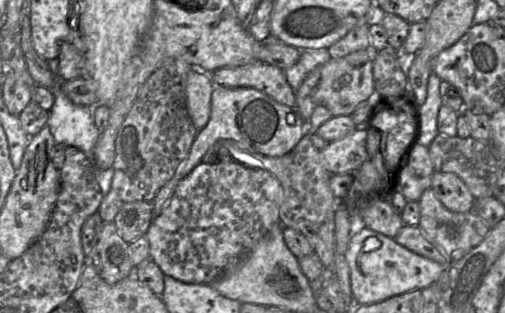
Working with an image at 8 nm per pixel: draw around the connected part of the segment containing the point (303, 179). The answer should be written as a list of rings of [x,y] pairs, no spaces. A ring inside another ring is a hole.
[[[304,134],[291,151],[280,157],[267,157],[255,153],[231,140],[218,140],[207,150],[201,162],[207,164],[237,162],[252,169],[270,172],[281,186],[279,219],[282,226],[301,232],[311,243],[324,267],[334,266],[334,215],[338,200],[334,198],[329,185],[332,175],[323,165],[320,150],[314,147],[309,134]]]

